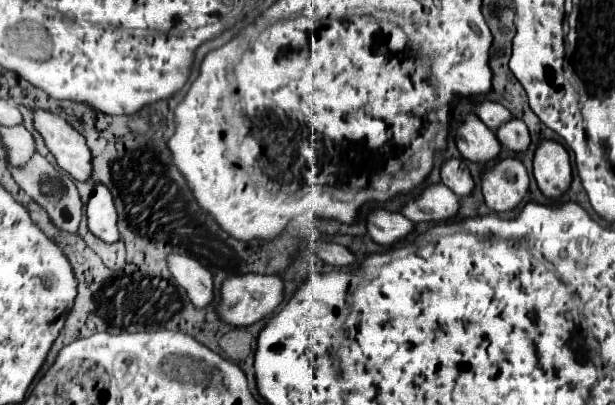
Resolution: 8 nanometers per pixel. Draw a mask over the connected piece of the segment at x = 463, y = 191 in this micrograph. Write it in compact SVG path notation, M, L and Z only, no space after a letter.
M448 160L442 166L442 182L458 196L458 198L466 198L472 196L474 192L474 178L470 174L470 170L466 168L466 164L462 164L460 160Z

